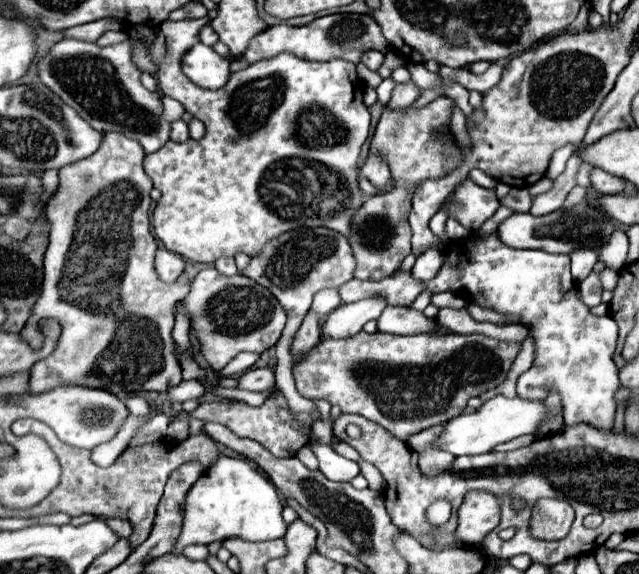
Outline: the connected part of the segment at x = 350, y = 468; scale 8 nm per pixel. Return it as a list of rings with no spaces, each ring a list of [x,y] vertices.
[[[309,436],[309,446],[313,450],[313,454],[319,460],[319,470],[335,482],[349,482],[351,478],[355,478],[359,474],[359,464],[351,462],[343,456],[339,456],[337,452],[333,452],[331,444],[319,444],[315,440],[315,436]]]

